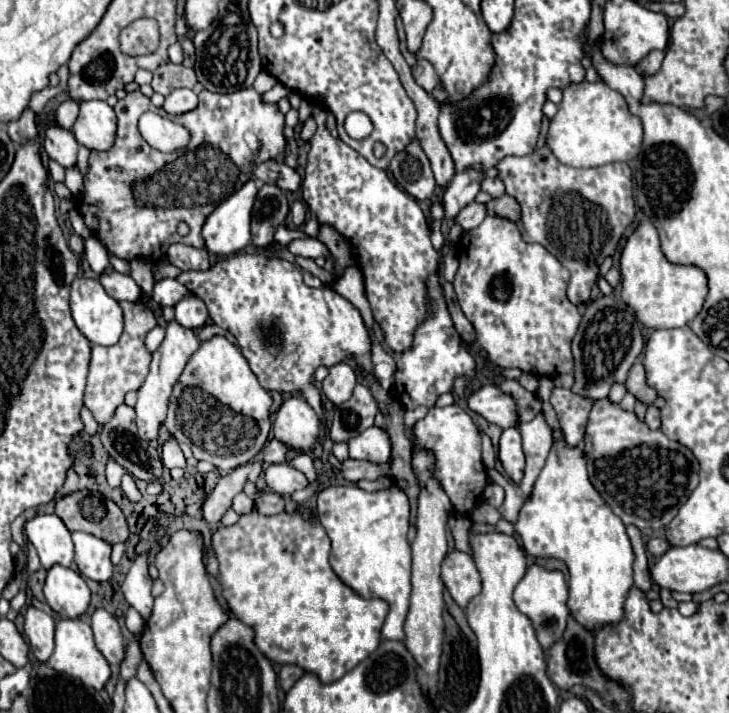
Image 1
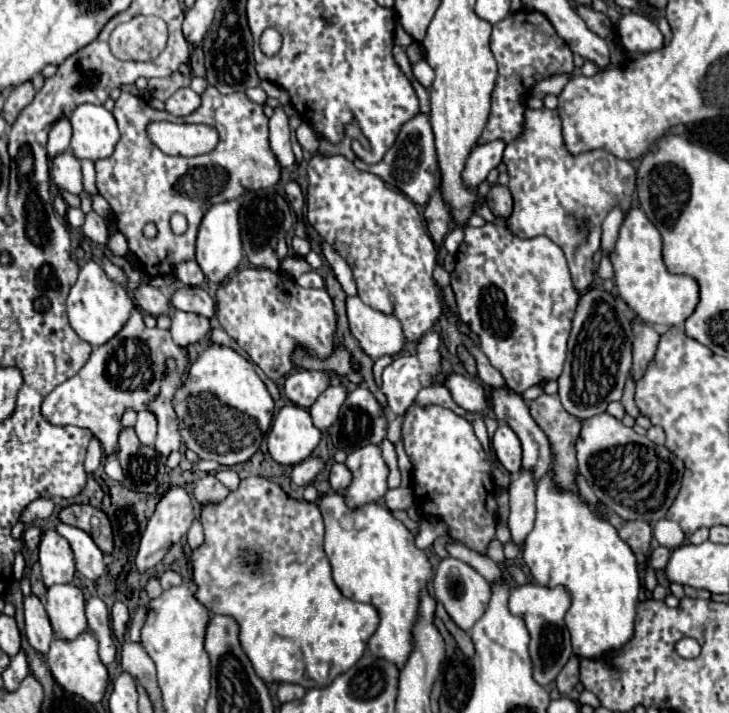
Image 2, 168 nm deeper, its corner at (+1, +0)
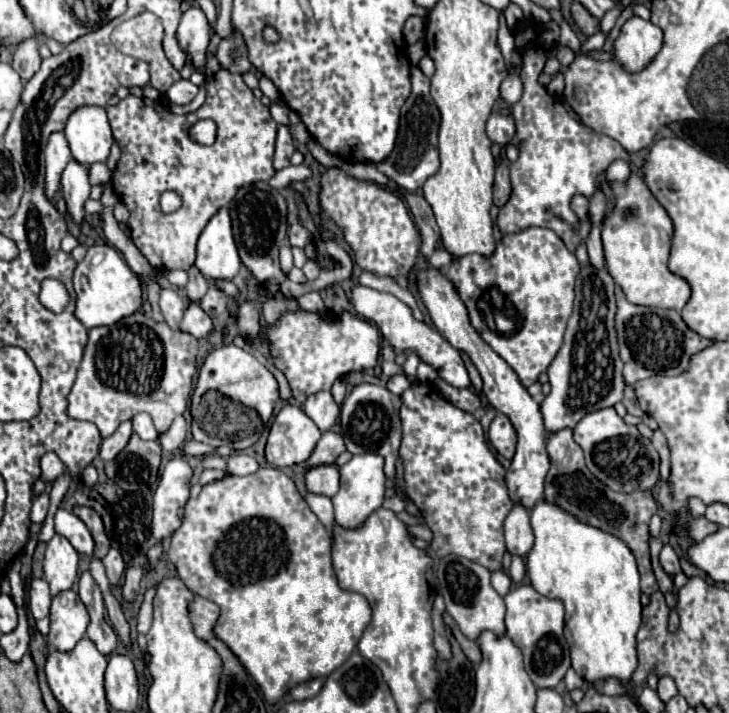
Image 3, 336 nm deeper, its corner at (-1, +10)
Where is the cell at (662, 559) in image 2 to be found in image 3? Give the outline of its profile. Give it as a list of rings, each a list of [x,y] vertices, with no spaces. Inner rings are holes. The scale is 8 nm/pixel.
[[[666,544],[666,546],[662,548],[662,552],[660,552],[660,564],[662,564],[664,572],[670,574],[670,576],[676,576],[676,574],[680,572],[680,560],[678,560],[678,556],[676,556],[676,552],[672,550],[670,544]]]

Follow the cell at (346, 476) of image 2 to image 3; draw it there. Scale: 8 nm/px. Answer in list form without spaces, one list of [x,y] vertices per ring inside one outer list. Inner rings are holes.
[[[314,466],[308,468],[304,474],[304,488],[312,494],[322,494],[332,498],[338,492],[340,486],[340,474],[336,466]]]

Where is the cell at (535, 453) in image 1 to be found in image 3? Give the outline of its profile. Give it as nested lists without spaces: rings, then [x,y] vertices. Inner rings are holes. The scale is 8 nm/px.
[[[514,506],[504,522],[504,536],[506,536],[506,550],[514,556],[526,556],[532,550],[534,534],[530,530],[530,514],[524,506]]]

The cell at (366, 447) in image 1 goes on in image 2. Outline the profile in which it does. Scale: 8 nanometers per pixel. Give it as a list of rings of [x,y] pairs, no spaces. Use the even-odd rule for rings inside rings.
[[[376,444],[362,446],[348,454],[346,466],[350,468],[354,480],[346,488],[344,496],[352,508],[358,508],[360,504],[376,502],[384,496],[388,490],[386,478],[388,478],[388,466],[382,458],[382,450]]]

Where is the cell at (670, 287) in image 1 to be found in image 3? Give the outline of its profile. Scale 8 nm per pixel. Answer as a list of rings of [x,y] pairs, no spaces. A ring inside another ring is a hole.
[[[632,172],[624,182],[610,182],[610,188],[614,208],[602,224],[606,270],[630,302],[682,310],[690,298],[690,286],[686,280],[668,270],[668,254],[674,232],[668,212],[660,206],[636,172]]]

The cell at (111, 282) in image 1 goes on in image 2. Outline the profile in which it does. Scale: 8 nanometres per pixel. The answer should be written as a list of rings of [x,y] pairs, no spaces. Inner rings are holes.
[[[142,284],[142,286],[134,288],[134,290],[130,290],[130,296],[136,298],[136,304],[144,312],[150,312],[152,316],[162,316],[162,314],[170,312],[168,298],[158,288],[154,288],[150,284]]]

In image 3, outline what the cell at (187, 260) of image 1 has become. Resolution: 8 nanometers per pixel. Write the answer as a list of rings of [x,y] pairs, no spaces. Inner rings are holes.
[[[192,266],[192,268],[188,270],[188,276],[190,276],[188,286],[186,286],[188,298],[190,298],[190,302],[200,304],[202,296],[204,296],[204,294],[206,294],[206,290],[208,290],[208,280],[200,274],[200,270],[198,270],[196,266]]]

